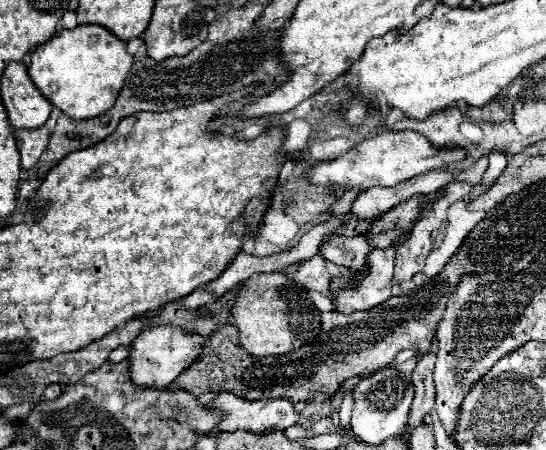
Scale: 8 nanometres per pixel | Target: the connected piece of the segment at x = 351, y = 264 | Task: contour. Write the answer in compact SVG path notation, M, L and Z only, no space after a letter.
M368 235L358 237L334 237L324 247L320 247L320 255L324 255L328 261L350 269L352 273L360 275L366 271L366 257L372 251L372 239Z

